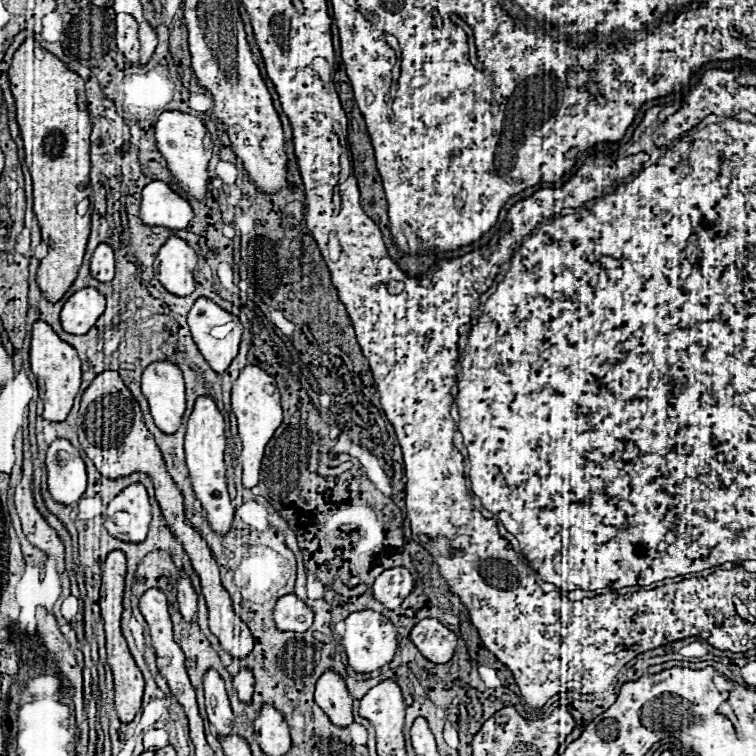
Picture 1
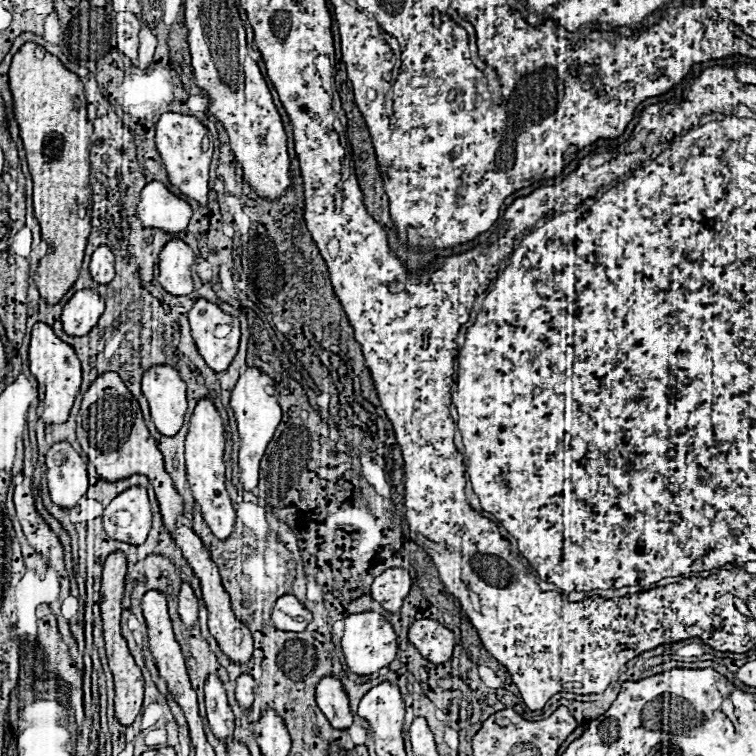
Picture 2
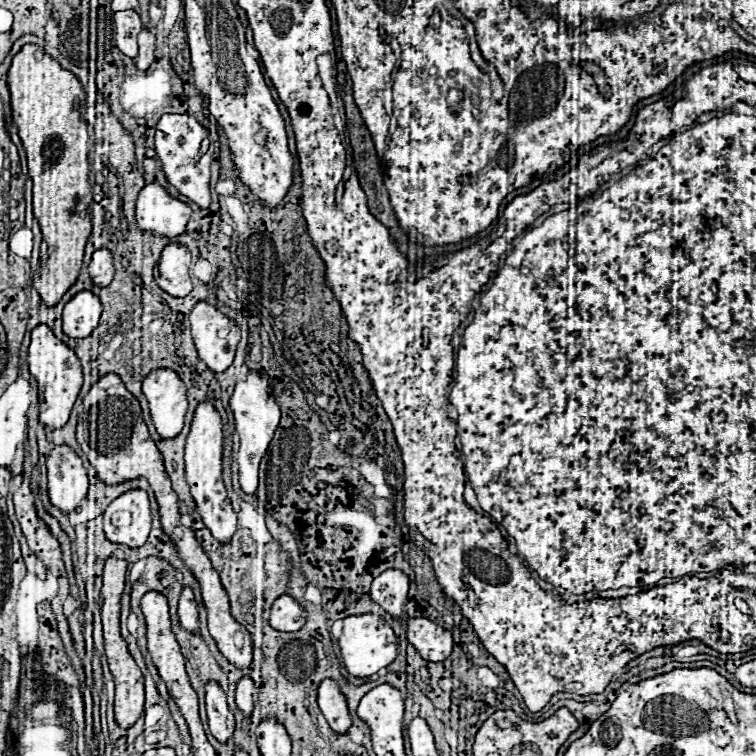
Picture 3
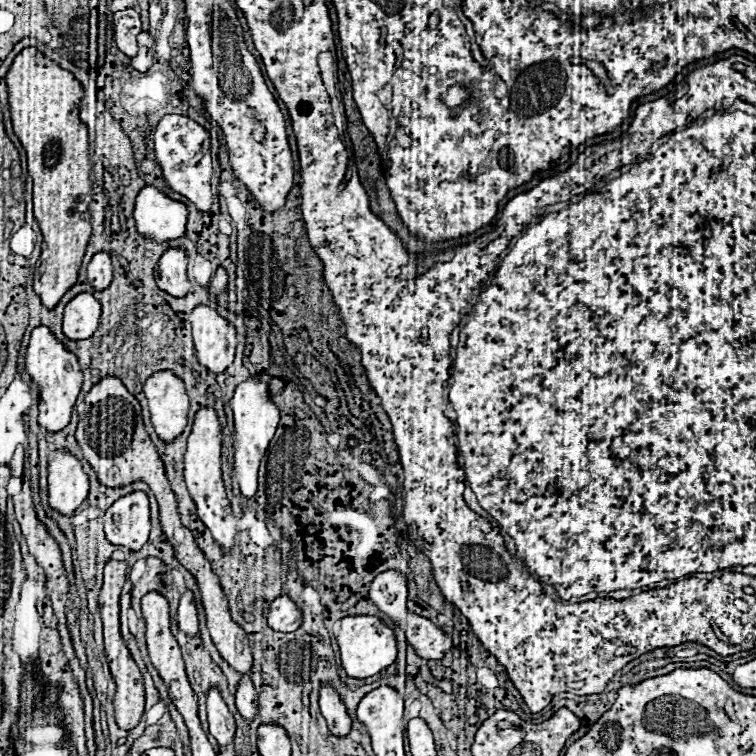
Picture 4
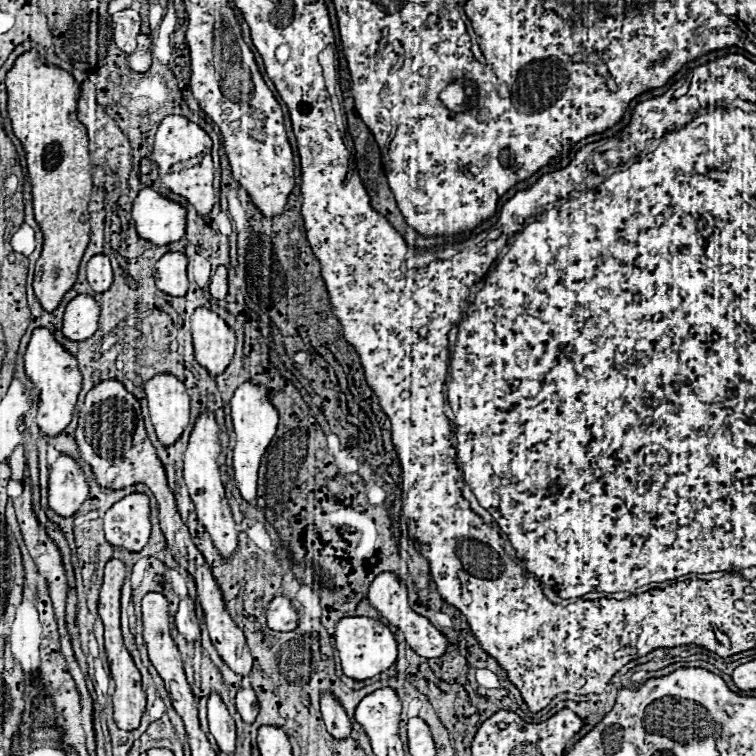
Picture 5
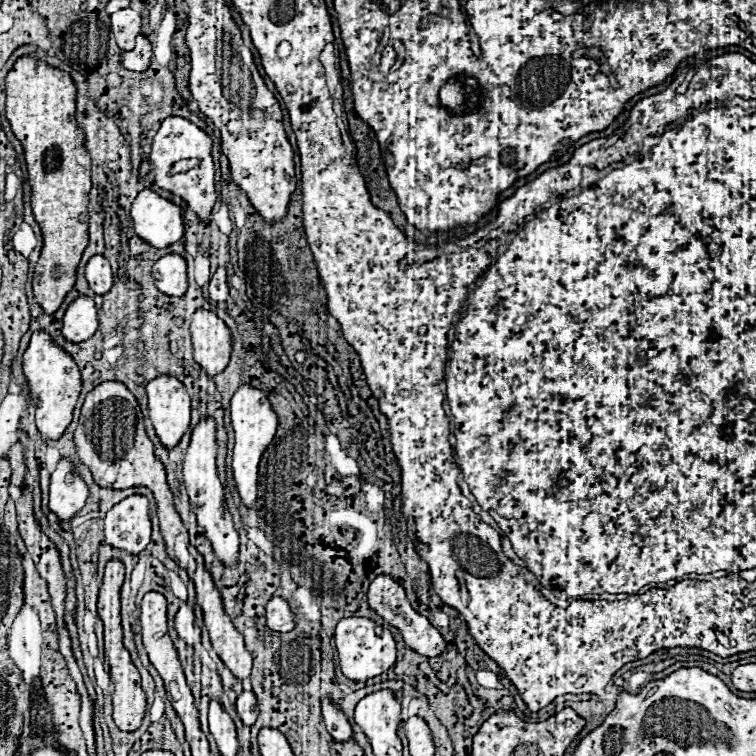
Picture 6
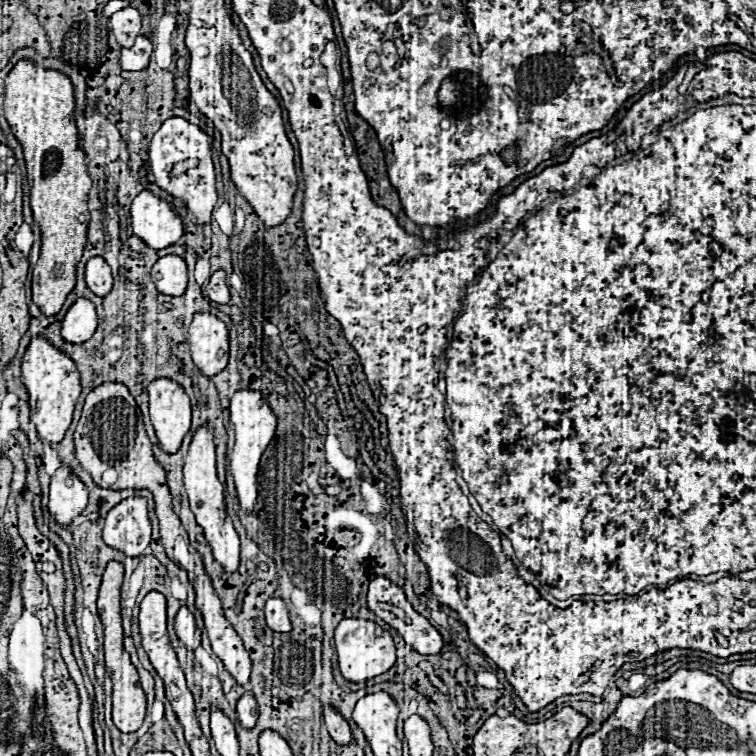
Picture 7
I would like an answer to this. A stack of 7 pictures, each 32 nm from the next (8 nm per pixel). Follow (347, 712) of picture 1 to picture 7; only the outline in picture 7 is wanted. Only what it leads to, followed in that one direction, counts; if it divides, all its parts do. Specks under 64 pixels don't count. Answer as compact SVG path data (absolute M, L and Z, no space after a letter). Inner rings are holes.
M324 706L324 722L332 740L336 740L336 744L350 744L352 730L338 710L334 710L332 706Z

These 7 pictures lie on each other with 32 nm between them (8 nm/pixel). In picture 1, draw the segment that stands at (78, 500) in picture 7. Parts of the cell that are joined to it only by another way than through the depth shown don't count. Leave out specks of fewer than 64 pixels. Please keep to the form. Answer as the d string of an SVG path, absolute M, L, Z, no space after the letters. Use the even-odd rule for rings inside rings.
M56 438L46 454L48 488L60 504L74 504L86 490L86 466L80 452L66 438Z

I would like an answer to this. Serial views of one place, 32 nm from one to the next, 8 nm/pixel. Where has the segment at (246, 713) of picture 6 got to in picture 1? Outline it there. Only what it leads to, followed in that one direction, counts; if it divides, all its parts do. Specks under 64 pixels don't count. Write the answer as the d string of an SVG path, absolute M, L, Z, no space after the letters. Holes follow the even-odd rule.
M242 666L240 672L234 676L232 682L234 682L236 690L238 690L238 698L240 698L242 702L248 704L248 700L252 698L252 688L254 688L254 676L252 676L252 670L246 668L246 666Z

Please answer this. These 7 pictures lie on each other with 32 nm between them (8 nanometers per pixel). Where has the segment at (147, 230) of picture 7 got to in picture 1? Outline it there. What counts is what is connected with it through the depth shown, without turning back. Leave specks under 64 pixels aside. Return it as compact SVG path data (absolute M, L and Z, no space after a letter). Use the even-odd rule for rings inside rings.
M152 180L144 186L140 204L140 218L144 224L184 230L192 216L190 202L178 196L166 182Z

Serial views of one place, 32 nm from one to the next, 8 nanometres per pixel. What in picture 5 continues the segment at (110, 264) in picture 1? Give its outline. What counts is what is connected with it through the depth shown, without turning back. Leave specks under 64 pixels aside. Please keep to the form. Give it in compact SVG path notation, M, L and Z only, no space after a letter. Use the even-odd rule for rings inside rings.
M106 254L92 256L92 260L88 262L88 268L86 268L86 274L88 274L88 282L94 288L94 292L108 290L112 284L112 268L110 268L108 256Z

